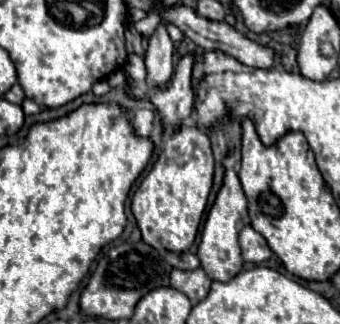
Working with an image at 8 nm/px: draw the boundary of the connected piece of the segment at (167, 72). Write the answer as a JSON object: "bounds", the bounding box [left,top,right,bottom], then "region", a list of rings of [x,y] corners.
{"bounds":[146,22,172,88],"region":[[[160,22],[156,32],[150,36],[150,44],[146,50],[146,70],[148,70],[148,86],[156,88],[166,84],[172,76],[172,40],[168,36],[166,24]]]}

